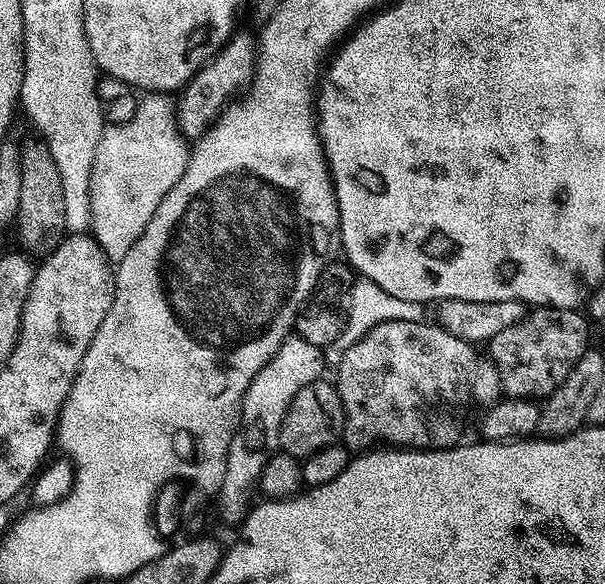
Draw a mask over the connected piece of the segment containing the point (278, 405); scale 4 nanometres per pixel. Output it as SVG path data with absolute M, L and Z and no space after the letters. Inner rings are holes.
M289 336L284 343L274 352L274 356L257 372L254 380L250 380L250 388L246 388L244 399L240 401L240 417L238 429L252 442L256 432L280 432L280 425L298 392L306 388L306 384L317 381L326 367L322 357L321 347L314 344L306 344L301 338ZM321 358L321 359L320 359Z

